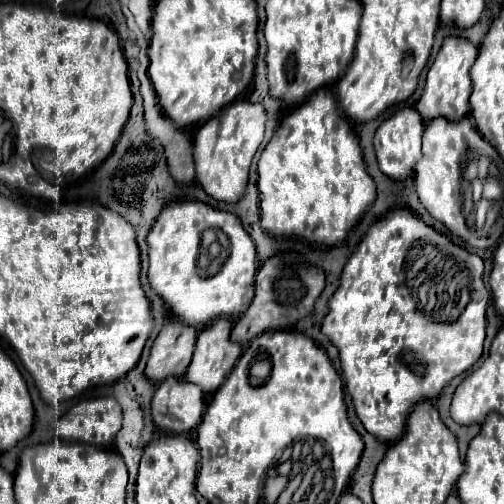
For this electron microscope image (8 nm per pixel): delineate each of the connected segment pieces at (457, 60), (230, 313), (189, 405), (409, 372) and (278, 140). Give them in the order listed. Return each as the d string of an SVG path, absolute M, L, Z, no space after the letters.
M447 37L443 41L443 47L439 49L435 63L431 65L427 73L425 91L421 99L417 101L417 111L423 117L423 121L433 121L433 117L445 117L449 121L459 121L459 117L465 117L469 113L469 95L471 95L469 71L477 55L479 55L479 49L469 39Z
M197 201L169 203L159 213L153 229L149 231L147 243L149 243L149 269L147 269L149 285L163 299L169 313L183 321L185 325L205 329L205 325L211 325L219 317L239 319L251 305L255 275L259 267L255 257L255 243L251 241L241 221L233 213L223 213Z
M173 377L161 381L151 401L155 425L161 431L175 435L187 433L195 425L199 425L203 409L205 409L203 391L185 379L179 381Z
M397 209L397 211L389 211L385 213L371 229L369 233L363 237L363 241L357 245L357 249L351 253L343 275L341 275L341 283L337 287L337 291L333 293L331 301L329 301L329 313L323 319L323 333L333 341L333 345L339 349L339 359L341 359L341 375L345 379L345 387L353 399L357 417L361 419L363 427L369 429L369 433L373 433L379 441L389 441L395 443L397 437L401 437L401 433L405 433L405 421L409 417L409 413L413 411L413 405L417 405L417 401L425 401L425 399L437 399L443 391L443 387L457 375L465 373L467 369L471 369L477 359L483 353L483 341L485 341L485 307L489 301L489 293L483 285L483 261L477 255L467 253L465 249L461 249L459 245L451 243L445 235L437 233L433 227L425 225L419 217L415 217L415 213L411 213L409 209Z
M319 89L305 105L283 119L259 159L259 207L261 227L271 235L295 235L311 245L337 247L349 231L361 221L363 213L375 201L375 181L365 169L363 153L347 119L341 115L333 95Z

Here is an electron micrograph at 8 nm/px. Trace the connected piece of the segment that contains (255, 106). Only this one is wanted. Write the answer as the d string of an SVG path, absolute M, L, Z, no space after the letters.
M235 101L219 115L205 121L193 139L195 179L207 195L223 203L237 203L245 195L249 167L265 133L265 109L259 103Z

